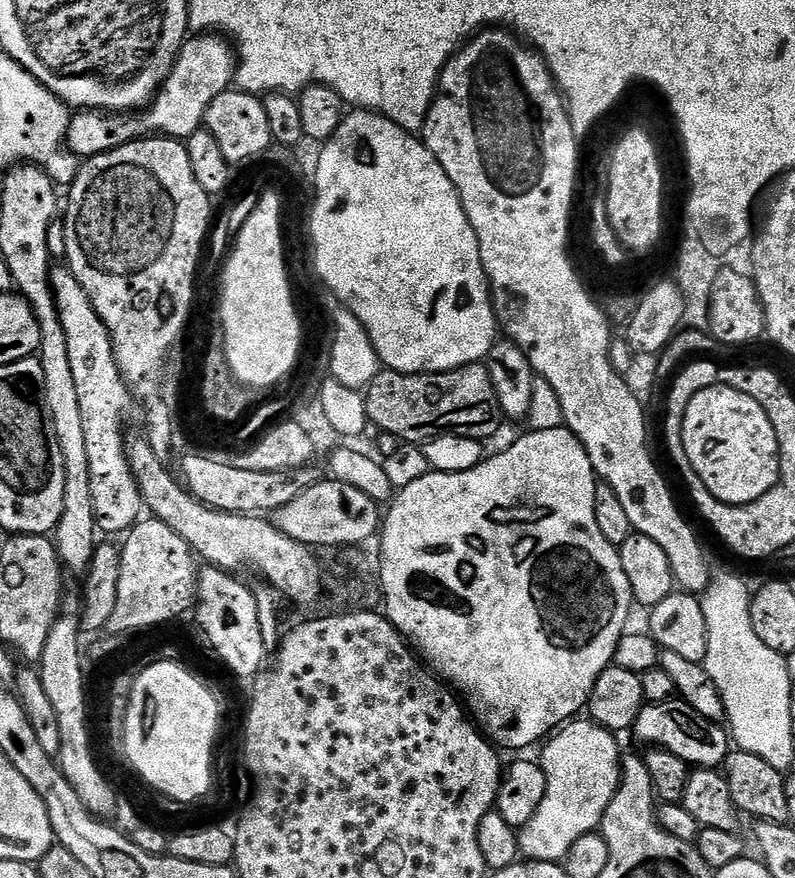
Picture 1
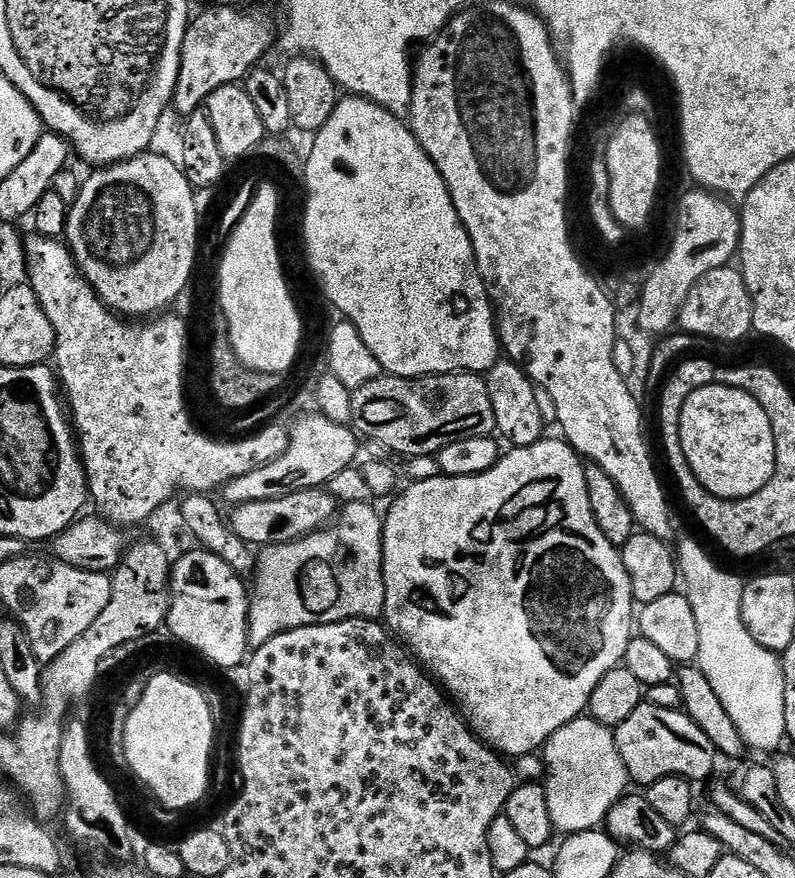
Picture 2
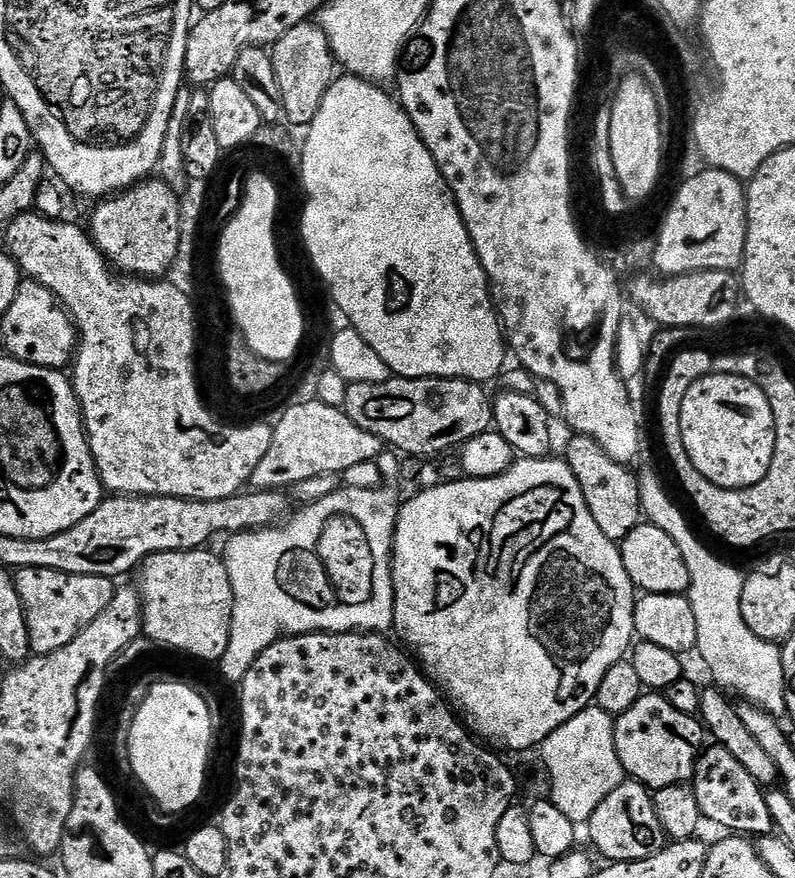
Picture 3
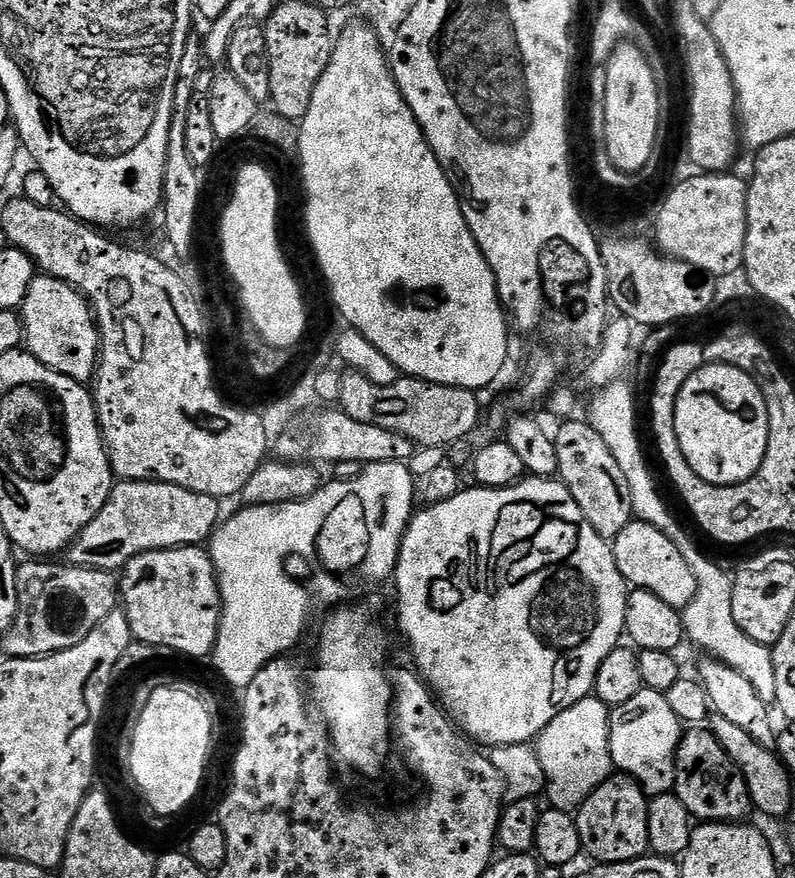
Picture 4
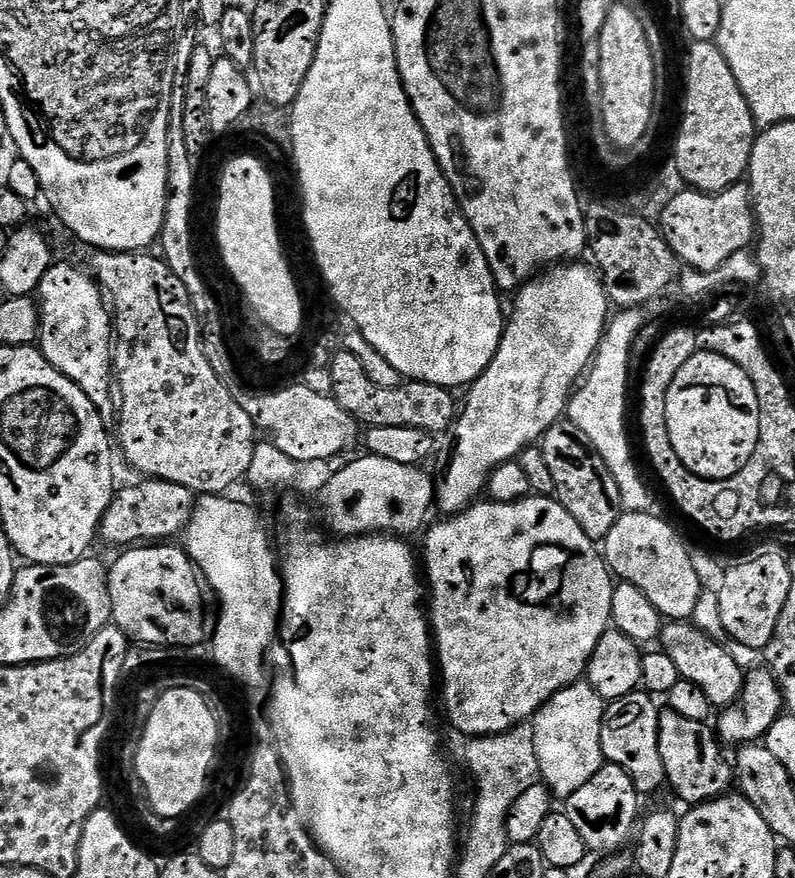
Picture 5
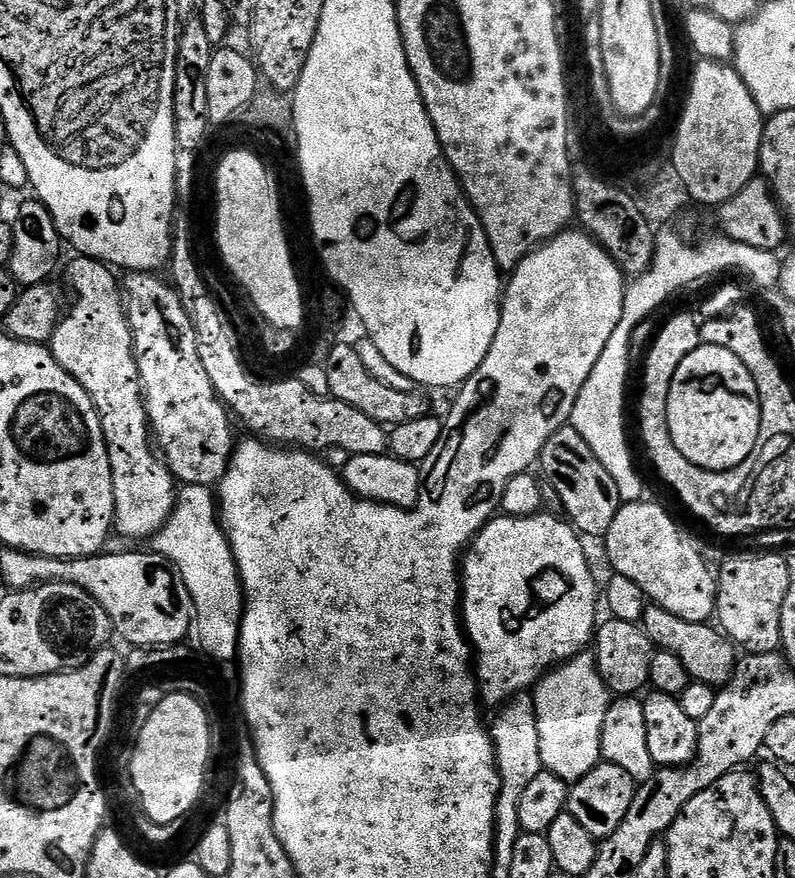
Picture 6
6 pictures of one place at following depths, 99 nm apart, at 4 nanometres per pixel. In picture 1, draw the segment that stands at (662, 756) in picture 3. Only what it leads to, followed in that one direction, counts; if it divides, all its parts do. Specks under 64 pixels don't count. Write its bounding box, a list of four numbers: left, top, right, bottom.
[635,698,730,769]

